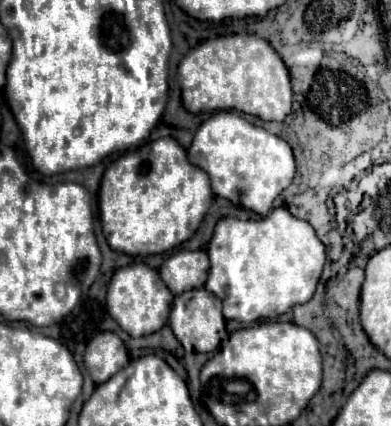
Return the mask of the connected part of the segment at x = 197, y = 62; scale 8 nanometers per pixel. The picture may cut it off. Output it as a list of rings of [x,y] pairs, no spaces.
[[[222,35],[201,41],[178,65],[182,103],[190,113],[242,111],[262,121],[284,121],[292,109],[290,75],[268,41],[258,35]]]

